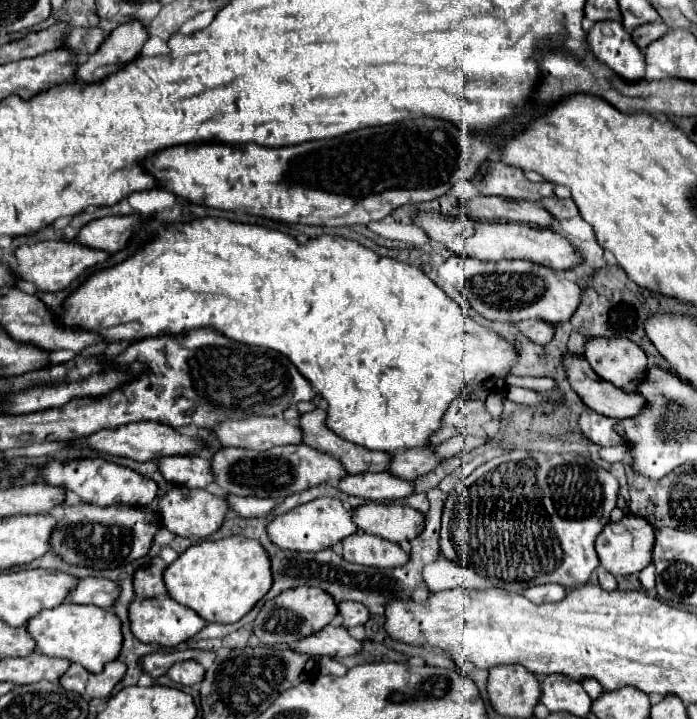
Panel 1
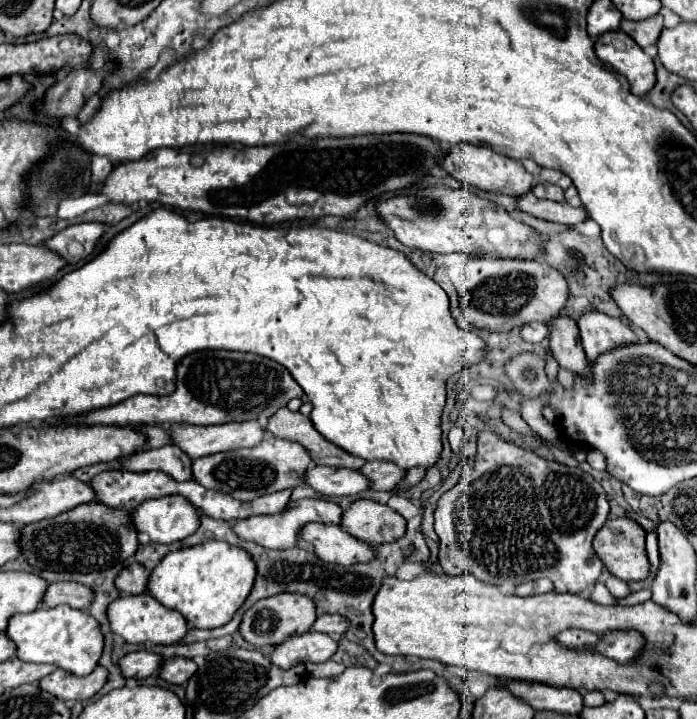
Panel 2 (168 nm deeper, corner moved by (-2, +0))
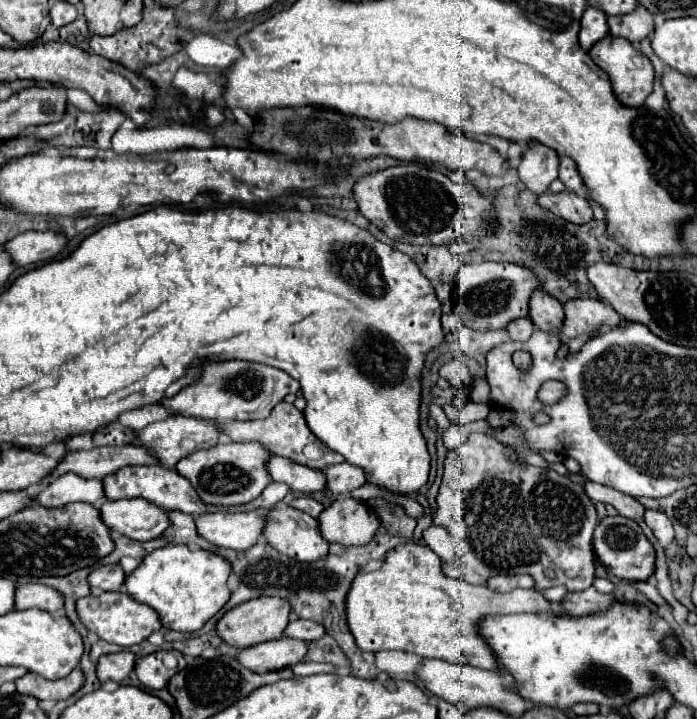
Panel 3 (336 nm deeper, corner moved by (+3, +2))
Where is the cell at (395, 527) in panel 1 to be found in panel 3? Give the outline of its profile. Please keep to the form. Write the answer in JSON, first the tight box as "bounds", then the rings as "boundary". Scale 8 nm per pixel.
{"bounds":[319,496,379,548],"boundary":[[[351,496],[335,500],[319,514],[319,530],[323,530],[323,538],[347,548],[365,546],[371,542],[377,528],[379,520],[375,512],[365,506],[365,502]]]}

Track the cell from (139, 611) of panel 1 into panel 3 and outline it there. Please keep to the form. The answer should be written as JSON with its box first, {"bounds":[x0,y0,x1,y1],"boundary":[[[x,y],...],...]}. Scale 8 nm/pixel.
{"bounds":[75,590,161,648],"boundary":[[[123,590],[83,596],[83,598],[79,598],[79,604],[75,604],[75,606],[77,606],[77,616],[79,616],[81,624],[89,632],[95,632],[101,640],[113,642],[123,648],[129,648],[133,644],[141,644],[143,640],[149,638],[149,634],[153,634],[155,630],[161,628],[161,622],[159,622],[159,616],[155,614],[155,610],[143,606],[141,602],[135,602]]]}

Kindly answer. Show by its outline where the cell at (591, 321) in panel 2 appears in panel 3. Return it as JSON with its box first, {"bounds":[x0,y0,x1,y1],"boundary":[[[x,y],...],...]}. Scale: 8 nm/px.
{"bounds":[563,298,621,338],"boundary":[[[573,298],[571,302],[563,302],[563,312],[563,338],[575,338],[601,326],[605,332],[613,326],[619,326],[621,322],[621,316],[599,298]]]}

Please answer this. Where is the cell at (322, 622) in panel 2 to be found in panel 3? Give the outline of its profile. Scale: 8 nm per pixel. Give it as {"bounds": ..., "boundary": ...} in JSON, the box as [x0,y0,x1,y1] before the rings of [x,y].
{"bounds":[283,620,325,642],"boundary":[[[291,620],[283,632],[283,636],[289,636],[289,638],[297,638],[297,640],[303,640],[303,642],[311,642],[311,640],[319,640],[321,636],[325,634],[323,626],[321,624],[315,624],[311,620]]]}

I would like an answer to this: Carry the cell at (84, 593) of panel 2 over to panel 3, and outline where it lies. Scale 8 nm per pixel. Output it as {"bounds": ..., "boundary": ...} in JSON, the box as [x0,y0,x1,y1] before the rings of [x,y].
{"bounds":[15,584,63,612],"boundary":[[[18,584],[15,590],[15,610],[27,610],[27,608],[55,612],[63,608],[63,596],[49,586]]]}

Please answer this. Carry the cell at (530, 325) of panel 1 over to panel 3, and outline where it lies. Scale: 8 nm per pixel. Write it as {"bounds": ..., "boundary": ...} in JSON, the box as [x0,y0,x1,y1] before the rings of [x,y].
{"bounds":[507,318,533,342],"boundary":[[[519,318],[519,320],[511,322],[511,326],[507,326],[507,332],[509,332],[511,340],[525,342],[533,334],[533,322],[529,318]]]}

